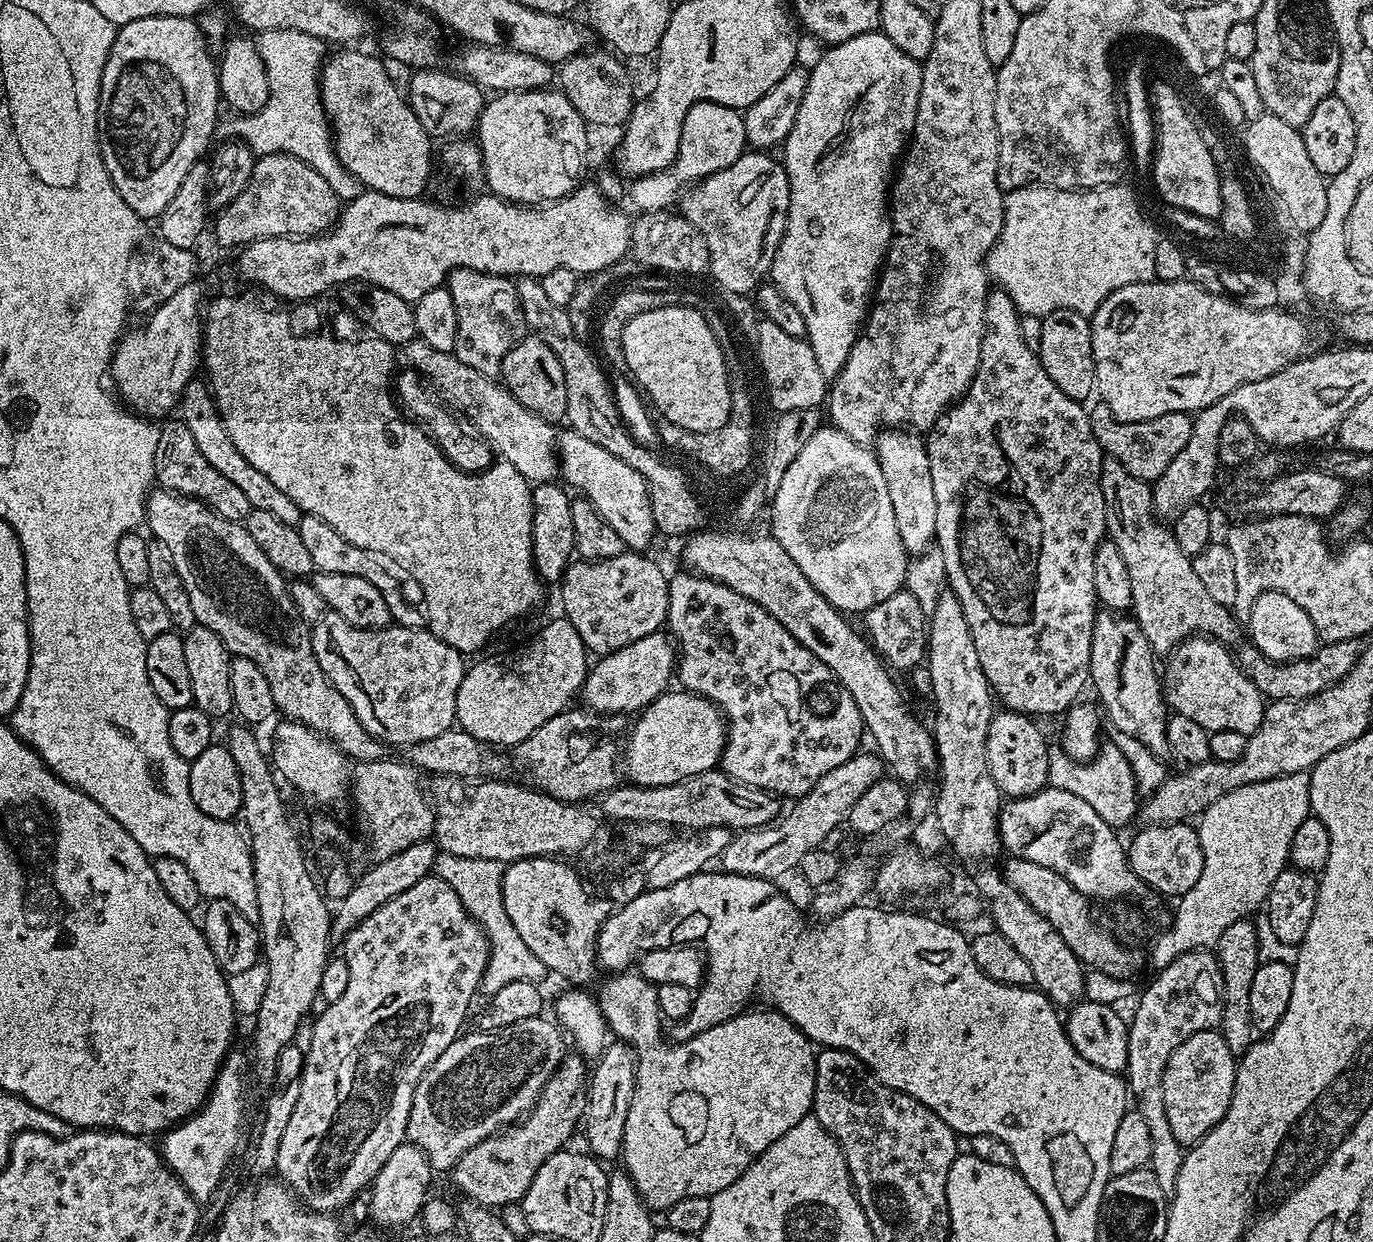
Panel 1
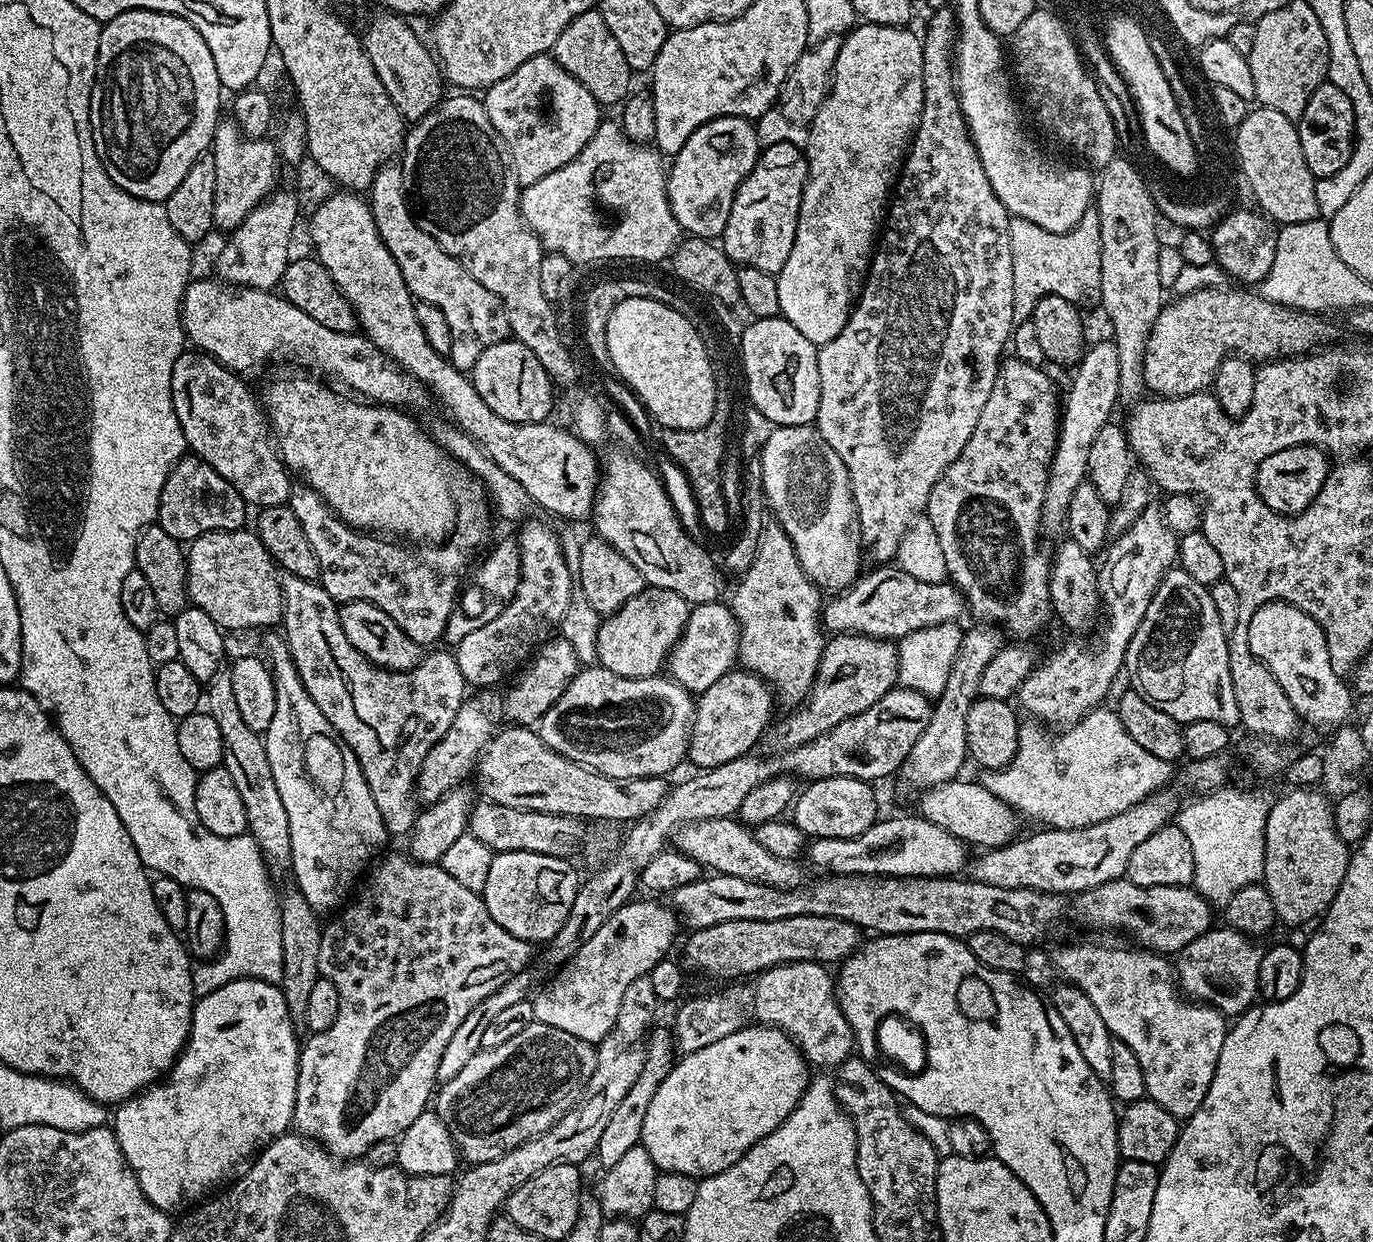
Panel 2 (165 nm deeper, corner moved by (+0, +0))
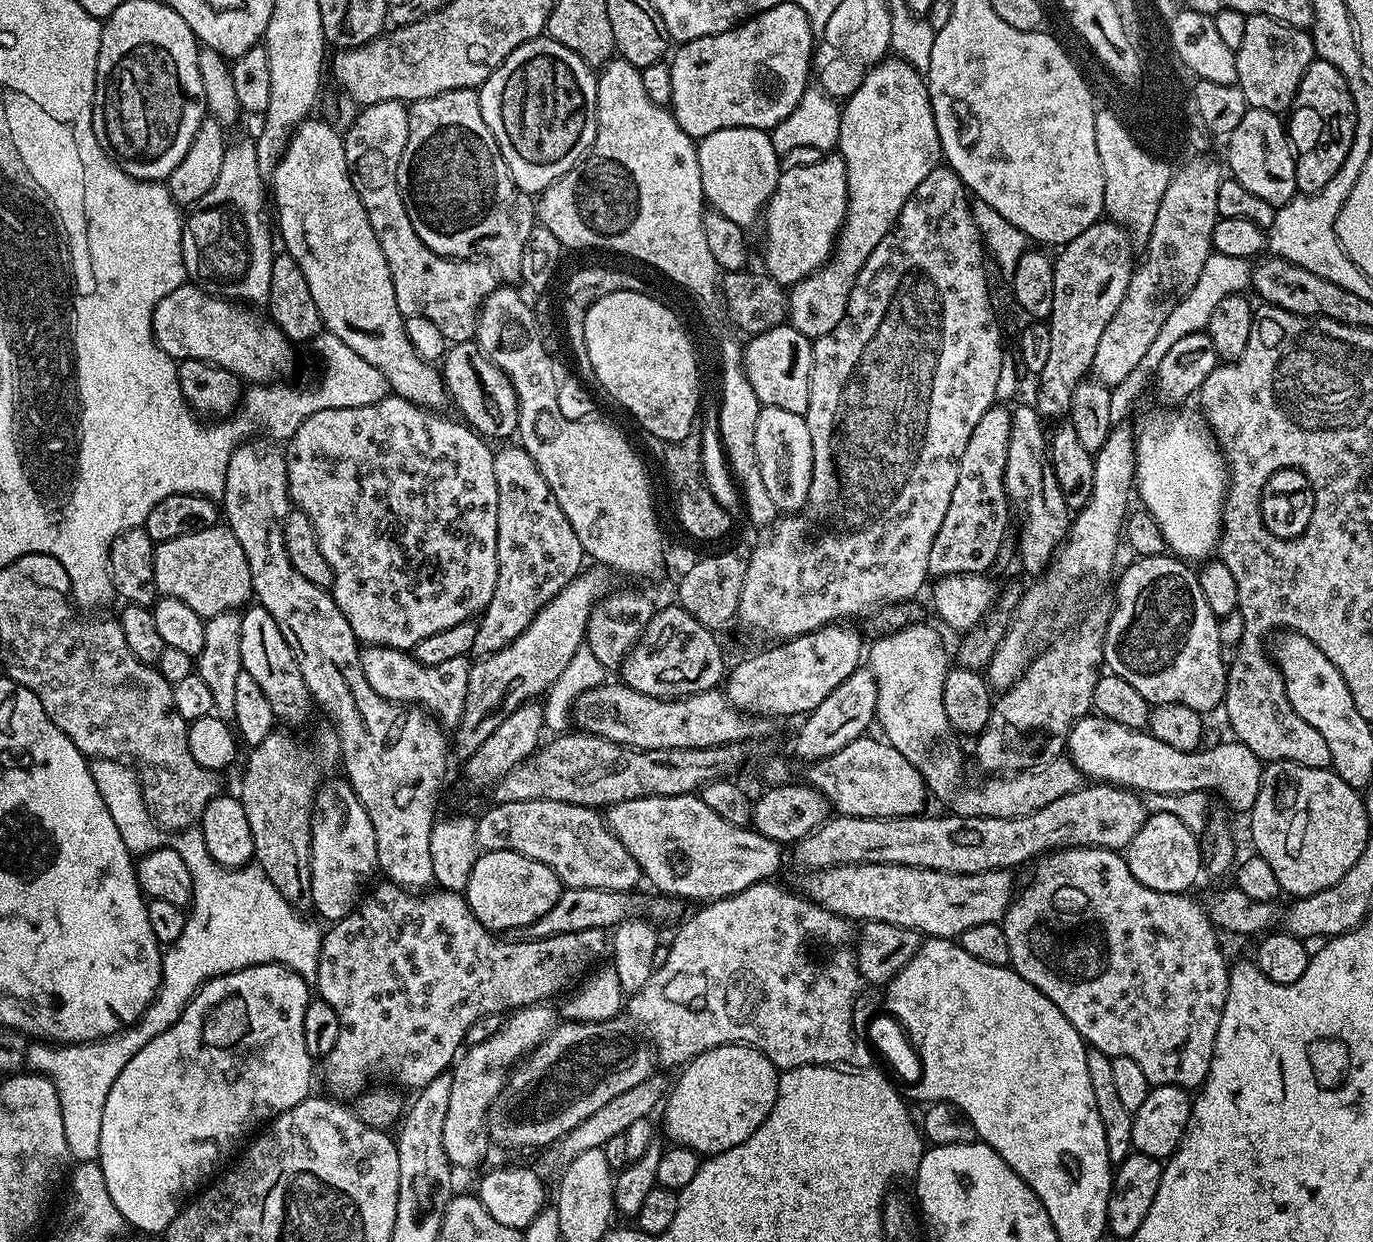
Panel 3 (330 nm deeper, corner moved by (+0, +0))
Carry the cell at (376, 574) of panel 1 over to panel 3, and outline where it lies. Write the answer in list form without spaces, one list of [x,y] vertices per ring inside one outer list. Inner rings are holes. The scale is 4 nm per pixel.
[[[389,394],[372,405],[319,410],[302,422],[283,449],[289,501],[295,511],[306,514],[313,523],[314,534],[318,534],[318,546],[326,562],[330,562],[330,570],[334,570],[330,595],[338,610],[342,610],[350,630],[354,630],[357,641],[365,645],[415,649],[422,638],[430,638],[430,634],[438,634],[438,630],[450,630],[450,626],[467,624],[479,617],[490,598],[494,598],[498,582],[498,482],[494,482],[494,448],[467,423],[459,419],[447,420],[440,415],[444,414],[431,408],[419,408],[406,398]]]

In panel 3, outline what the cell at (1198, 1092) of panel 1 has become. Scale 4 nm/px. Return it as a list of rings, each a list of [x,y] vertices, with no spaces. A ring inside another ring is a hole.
[[[1061,848],[1039,857],[1036,866],[1036,872],[1040,877],[1029,888],[1024,888],[1021,892],[1019,889],[1018,895],[1015,897],[1014,902],[1009,904],[1008,913],[1004,915],[1002,921],[1002,927],[1006,934],[1006,942],[1010,946],[1010,958],[1012,959],[1010,967],[1012,971],[1018,973],[1026,982],[1030,982],[1030,986],[1034,986],[1039,992],[1046,994],[1046,998],[1050,998],[1050,1002],[1054,1002],[1054,1006],[1058,1006],[1058,1010],[1062,1010],[1062,1014],[1071,1022],[1074,1030],[1078,1030],[1078,1034],[1084,1039],[1085,1045],[1102,1051],[1109,1057],[1129,1056],[1130,1058],[1134,1058],[1134,1062],[1138,1062],[1138,1066],[1142,1066],[1142,1074],[1146,1074],[1149,1085],[1155,1086],[1161,1084],[1162,1086],[1178,1086],[1179,1088],[1189,1090],[1199,1089],[1200,1085],[1208,1078],[1210,1062],[1214,1054],[1214,1042],[1218,1038],[1218,1022],[1222,1022],[1222,1010],[1226,1006],[1228,969],[1230,967],[1229,961],[1224,961],[1224,952],[1220,949],[1219,938],[1221,939],[1221,937],[1218,935],[1216,925],[1208,917],[1207,907],[1201,901],[1199,904],[1198,901],[1191,900],[1191,895],[1183,892],[1159,892],[1158,890],[1150,890],[1150,886],[1142,886],[1142,882],[1138,882],[1138,878],[1134,878],[1134,874],[1130,874],[1130,866],[1125,862],[1123,855],[1115,848]]]

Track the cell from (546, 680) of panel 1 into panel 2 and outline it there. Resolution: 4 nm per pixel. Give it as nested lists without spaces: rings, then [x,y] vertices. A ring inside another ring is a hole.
[[[561,636],[541,641],[529,662],[513,679],[514,684],[506,694],[504,712],[513,725],[532,726],[539,723],[546,710],[562,696],[573,677],[579,671],[579,660],[572,646]]]

